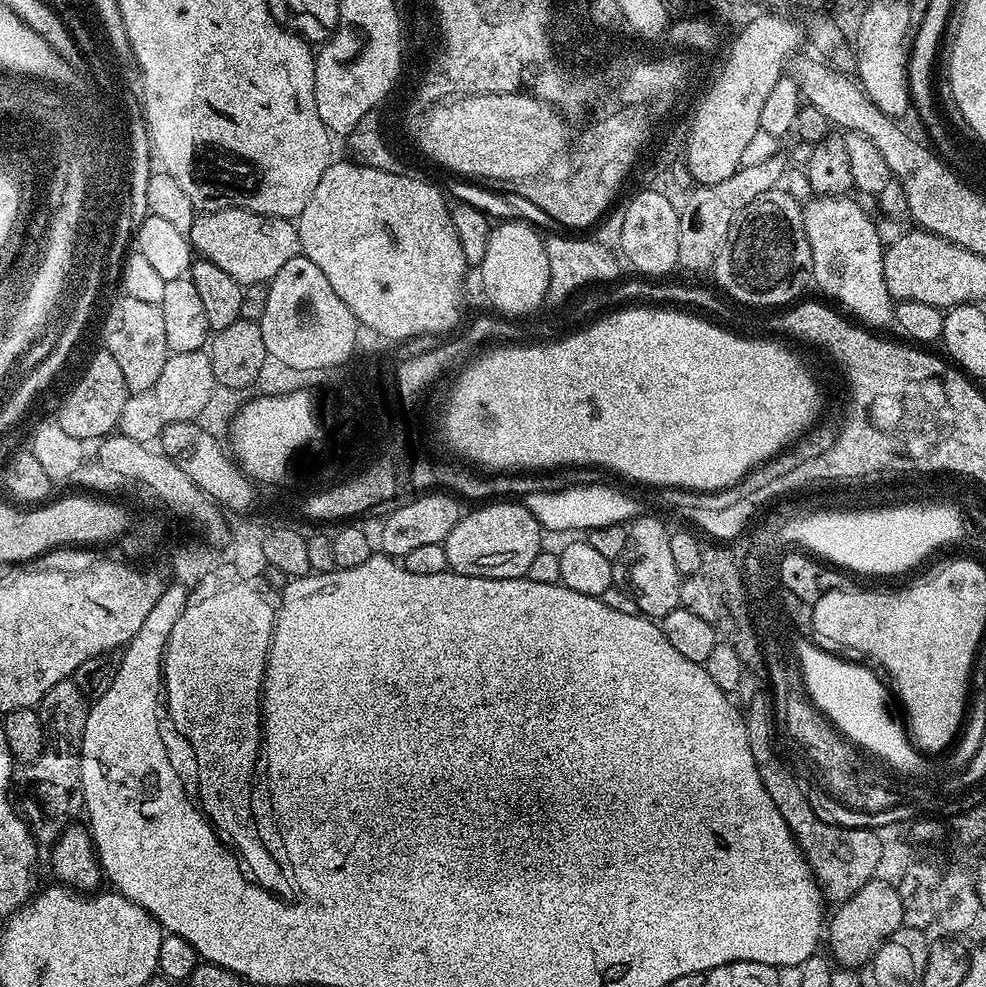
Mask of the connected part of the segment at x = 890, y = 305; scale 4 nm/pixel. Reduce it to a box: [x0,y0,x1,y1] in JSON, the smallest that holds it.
[801,194,895,330]

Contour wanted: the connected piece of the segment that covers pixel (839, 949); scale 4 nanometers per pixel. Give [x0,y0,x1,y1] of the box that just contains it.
[826,878,903,970]

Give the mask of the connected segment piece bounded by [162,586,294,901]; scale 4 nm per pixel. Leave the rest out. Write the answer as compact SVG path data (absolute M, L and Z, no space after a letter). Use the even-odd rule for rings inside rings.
M233 586L227 588L224 596L204 600L200 608L192 608L188 616L179 617L178 622L174 622L174 630L170 630L170 638L164 649L162 692L166 697L167 719L169 716L173 726L184 735L196 759L199 807L221 837L229 836L232 839L231 847L246 865L251 879L270 894L291 901L294 896L293 881L285 865L280 865L264 845L260 828L252 817L252 771L258 768L258 757L262 752L262 689L273 627L273 601L271 604L262 593L252 588Z

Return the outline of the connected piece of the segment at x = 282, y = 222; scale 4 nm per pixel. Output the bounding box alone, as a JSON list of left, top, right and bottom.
[186,208,300,286]

